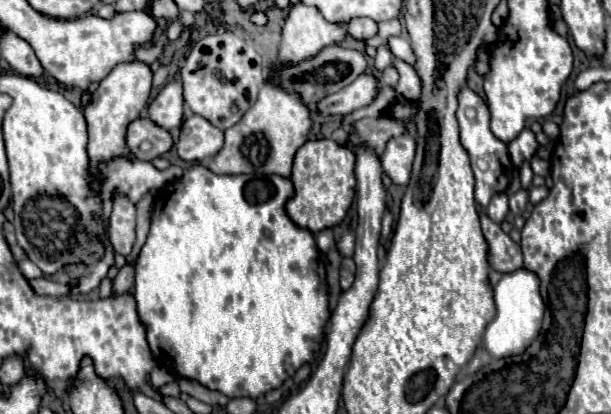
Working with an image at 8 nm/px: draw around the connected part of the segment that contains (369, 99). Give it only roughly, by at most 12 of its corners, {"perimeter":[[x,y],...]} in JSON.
{"perimeter":[[360,74],[344,90],[326,96],[322,114],[346,116],[370,106],[378,78]]}

